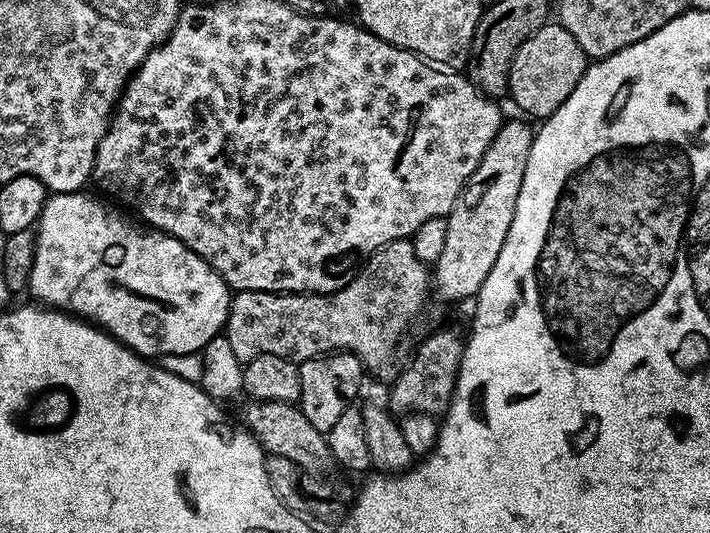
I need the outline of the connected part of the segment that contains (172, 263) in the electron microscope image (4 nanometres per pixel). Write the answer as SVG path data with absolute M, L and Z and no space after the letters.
M87 191L57 192L49 195L44 204L40 219L34 225L36 233L36 249L34 250L34 262L28 275L27 291L32 292L31 299L49 308L55 308L61 312L67 312L77 318L83 318L91 322L97 328L105 331L121 344L127 346L131 352L137 352L145 358L161 358L166 355L186 355L191 352L203 353L204 347L216 336L221 335L225 324L228 322L228 308L232 304L233 293L215 270L198 254L189 250L181 240L175 240L166 232L159 231L143 222L137 223L127 211L119 207L104 209L100 200L87 196Z

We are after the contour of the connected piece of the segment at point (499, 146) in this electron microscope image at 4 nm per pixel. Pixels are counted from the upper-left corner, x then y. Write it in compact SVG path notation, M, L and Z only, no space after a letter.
M505 119L500 125L498 134L494 134L494 142L486 150L482 162L478 162L478 170L468 179L456 204L446 217L448 225L444 228L444 245L440 248L440 257L434 264L434 292L444 300L464 300L475 297L480 291L482 282L486 282L486 274L498 262L498 250L502 250L502 242L506 242L506 234L510 234L510 222L514 222L514 206L518 206L518 194L522 190L522 178L526 174L526 162L530 158L530 146L534 128L527 119Z

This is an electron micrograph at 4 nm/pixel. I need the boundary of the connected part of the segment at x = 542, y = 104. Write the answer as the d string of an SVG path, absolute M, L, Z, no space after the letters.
M549 22L530 33L518 46L518 54L514 54L514 62L510 62L507 95L521 108L528 118L540 116L547 118L574 94L574 86L582 78L582 74L590 63L590 58L574 42L574 34L566 30L559 22Z

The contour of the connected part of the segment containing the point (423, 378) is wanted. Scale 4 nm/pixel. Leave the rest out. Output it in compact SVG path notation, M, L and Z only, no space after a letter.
M444 328L433 336L428 336L420 344L416 357L409 362L396 377L392 388L393 413L407 414L409 412L425 412L436 418L448 411L448 404L452 401L452 392L456 389L456 375L460 369L460 359L464 353L463 335L459 336L452 328Z

